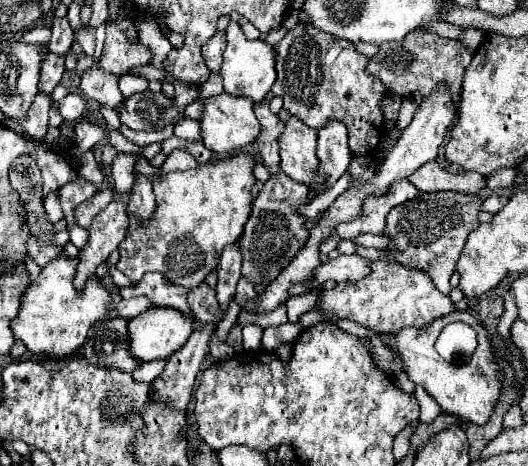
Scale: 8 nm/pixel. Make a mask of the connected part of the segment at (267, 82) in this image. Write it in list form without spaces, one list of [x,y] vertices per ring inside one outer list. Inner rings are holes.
[[[231,22],[227,26],[227,48],[223,54],[223,66],[221,66],[221,78],[223,88],[227,94],[233,96],[247,96],[255,102],[263,100],[267,92],[271,90],[275,82],[275,48],[265,40],[247,40],[241,26],[237,22]]]

